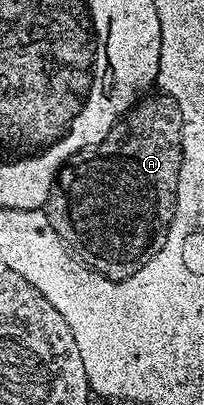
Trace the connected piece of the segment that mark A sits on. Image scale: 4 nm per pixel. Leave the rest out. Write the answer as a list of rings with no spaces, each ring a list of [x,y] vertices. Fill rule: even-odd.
[[[148,93],[119,120],[105,141],[74,155],[59,172],[57,190],[45,204],[47,219],[80,263],[109,279],[133,277],[133,273],[137,273],[137,269],[146,265],[165,245],[165,237],[175,216],[175,194],[182,164],[181,109],[173,97]]]

